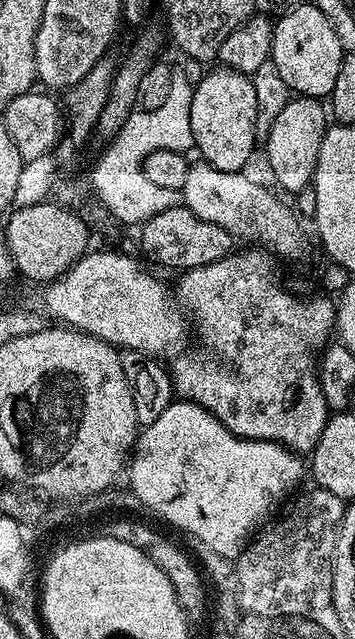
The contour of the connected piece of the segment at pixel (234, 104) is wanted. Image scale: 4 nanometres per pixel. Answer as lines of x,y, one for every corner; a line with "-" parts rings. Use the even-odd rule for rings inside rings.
223,65
208,70
212,69
200,80
197,78
192,89
190,129
194,133
194,147
197,152
200,150
199,158
214,169
243,172
258,146
258,97
254,97
249,76

